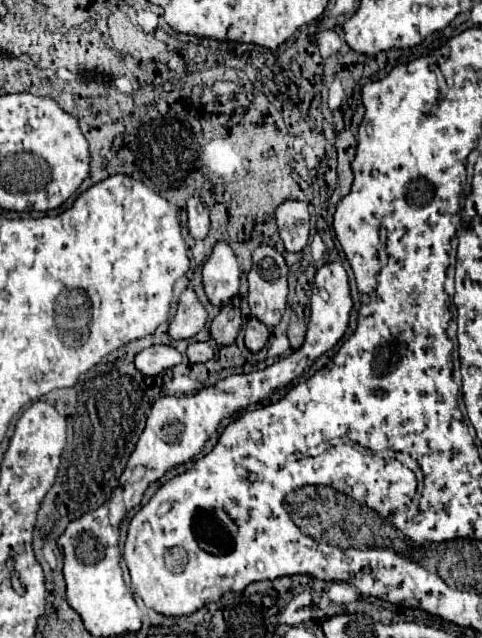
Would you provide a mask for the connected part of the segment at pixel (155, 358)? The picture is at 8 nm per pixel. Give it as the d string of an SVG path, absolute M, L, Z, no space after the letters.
M164 344L150 346L136 356L136 368L144 376L158 376L160 372L164 372L180 362L182 362L180 352L174 350L172 346L164 346Z

